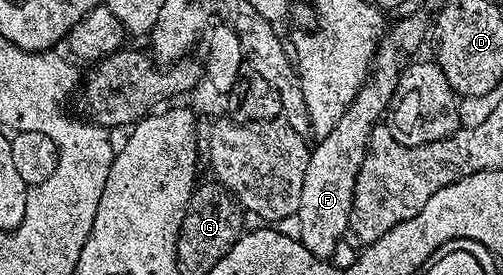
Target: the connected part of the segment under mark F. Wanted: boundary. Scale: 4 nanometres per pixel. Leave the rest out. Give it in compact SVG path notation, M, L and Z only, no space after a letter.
M405 17L394 29L392 26L377 50L375 68L370 72L369 80L357 92L343 119L339 119L339 123L331 127L331 135L320 138L317 145L312 146L307 171L303 175L303 195L299 195L299 211L295 214L295 221L298 221L296 232L303 247L307 247L307 251L311 251L316 257L332 258L332 253L340 247L345 233L347 237L350 232L349 220L355 183L359 167L363 167L373 129L382 124L392 106L397 79L407 61L405 56L415 52L424 37L426 40L427 21L425 25L421 17Z

